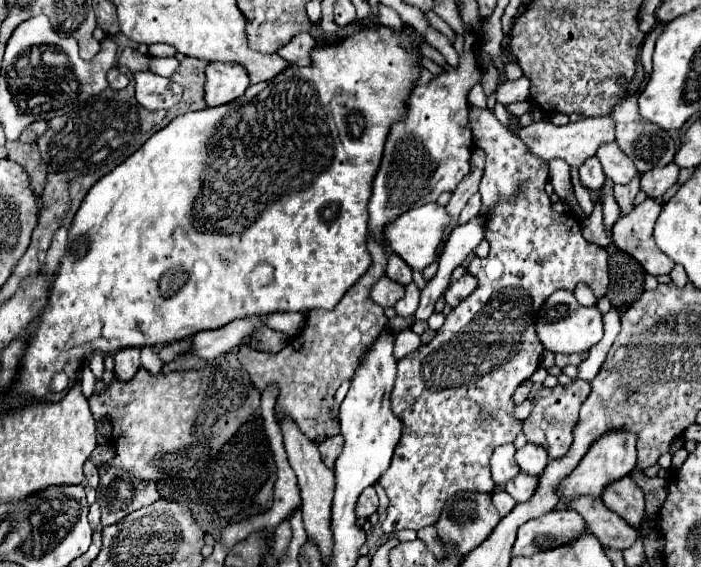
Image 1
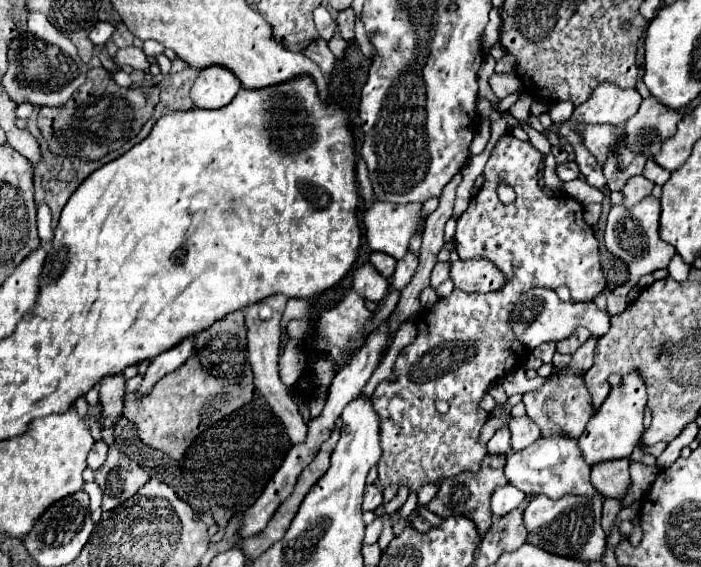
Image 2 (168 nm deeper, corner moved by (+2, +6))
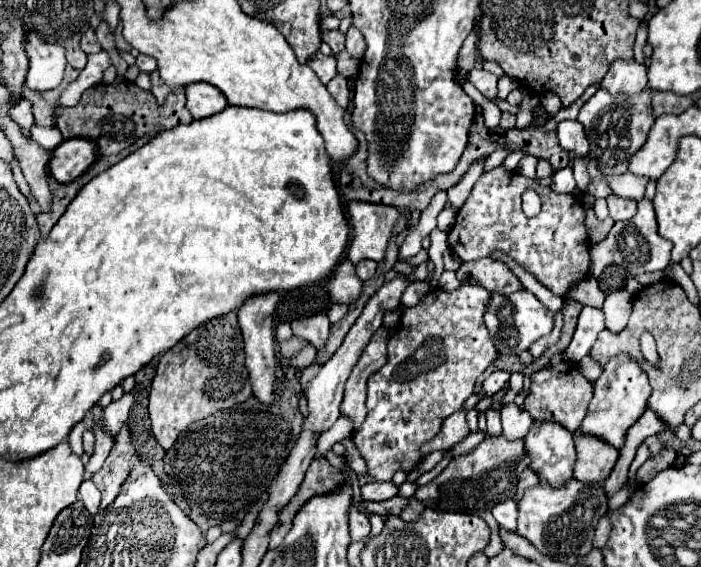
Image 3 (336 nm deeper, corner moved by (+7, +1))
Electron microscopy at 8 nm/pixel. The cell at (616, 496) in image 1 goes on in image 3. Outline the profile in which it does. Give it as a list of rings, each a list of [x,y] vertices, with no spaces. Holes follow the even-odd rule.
[[[582,430],[572,432],[572,436],[576,444],[574,478],[582,482],[606,480],[614,468],[614,462],[618,460],[618,450],[602,438],[584,434]]]

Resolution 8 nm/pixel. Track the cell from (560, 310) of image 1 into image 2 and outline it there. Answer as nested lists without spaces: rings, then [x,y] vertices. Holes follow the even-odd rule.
[[[535,287],[535,289],[523,293],[523,297],[519,297],[519,303],[515,305],[513,315],[511,315],[511,325],[513,325],[519,341],[523,341],[523,345],[527,345],[527,349],[535,349],[537,345],[541,345],[545,341],[555,341],[555,343],[563,341],[563,339],[571,337],[579,327],[585,327],[591,331],[591,335],[601,337],[609,331],[609,313],[599,311],[593,301],[563,303],[553,289]]]

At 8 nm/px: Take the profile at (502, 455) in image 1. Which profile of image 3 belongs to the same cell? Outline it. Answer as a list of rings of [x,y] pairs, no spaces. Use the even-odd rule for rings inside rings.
[[[488,408],[486,410],[486,424],[488,424],[488,434],[502,434],[500,430],[500,410]]]

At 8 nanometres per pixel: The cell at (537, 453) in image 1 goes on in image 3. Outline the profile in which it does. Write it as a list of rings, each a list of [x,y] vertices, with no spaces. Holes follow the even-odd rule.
[[[510,402],[502,406],[500,412],[502,412],[502,432],[506,434],[506,438],[524,438],[532,422],[528,410],[524,406]]]

